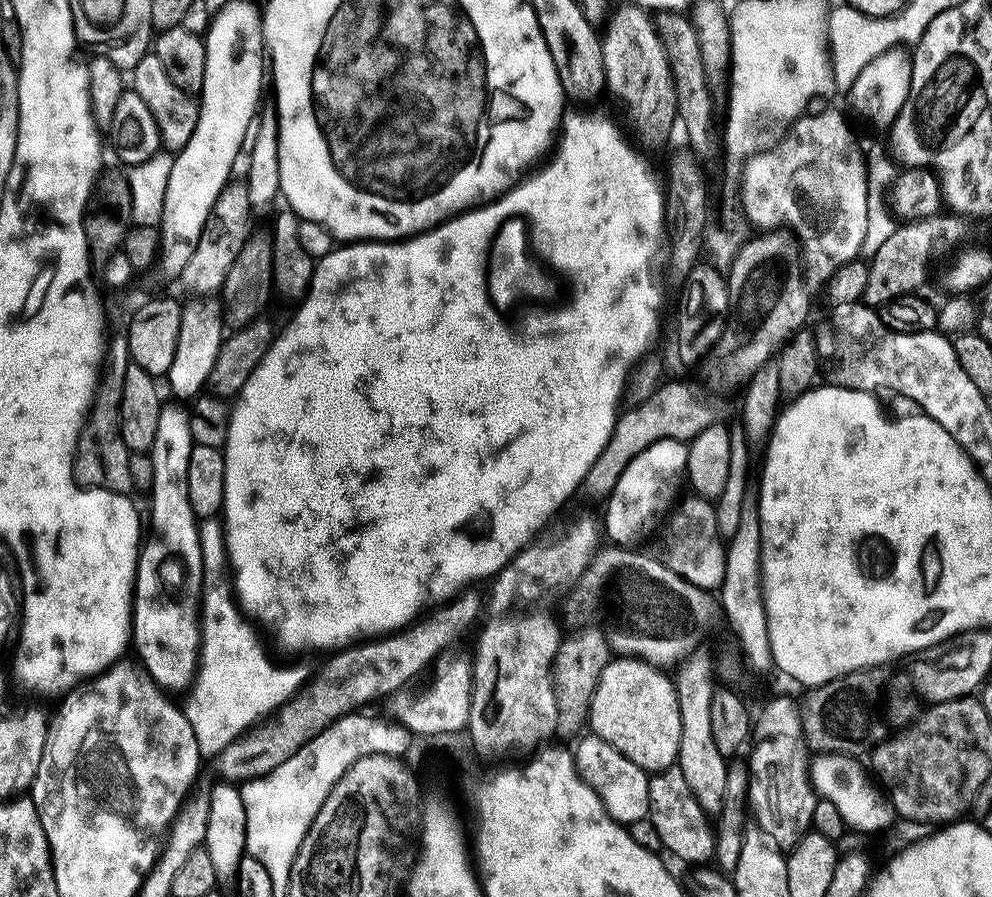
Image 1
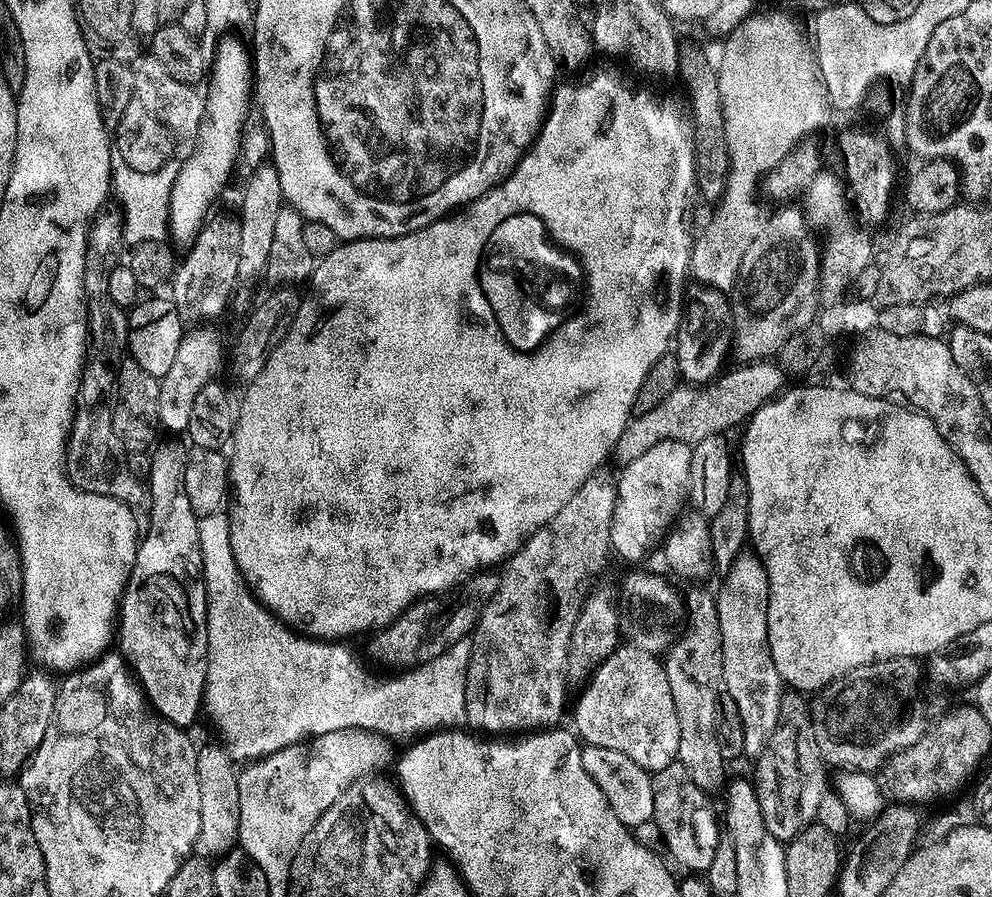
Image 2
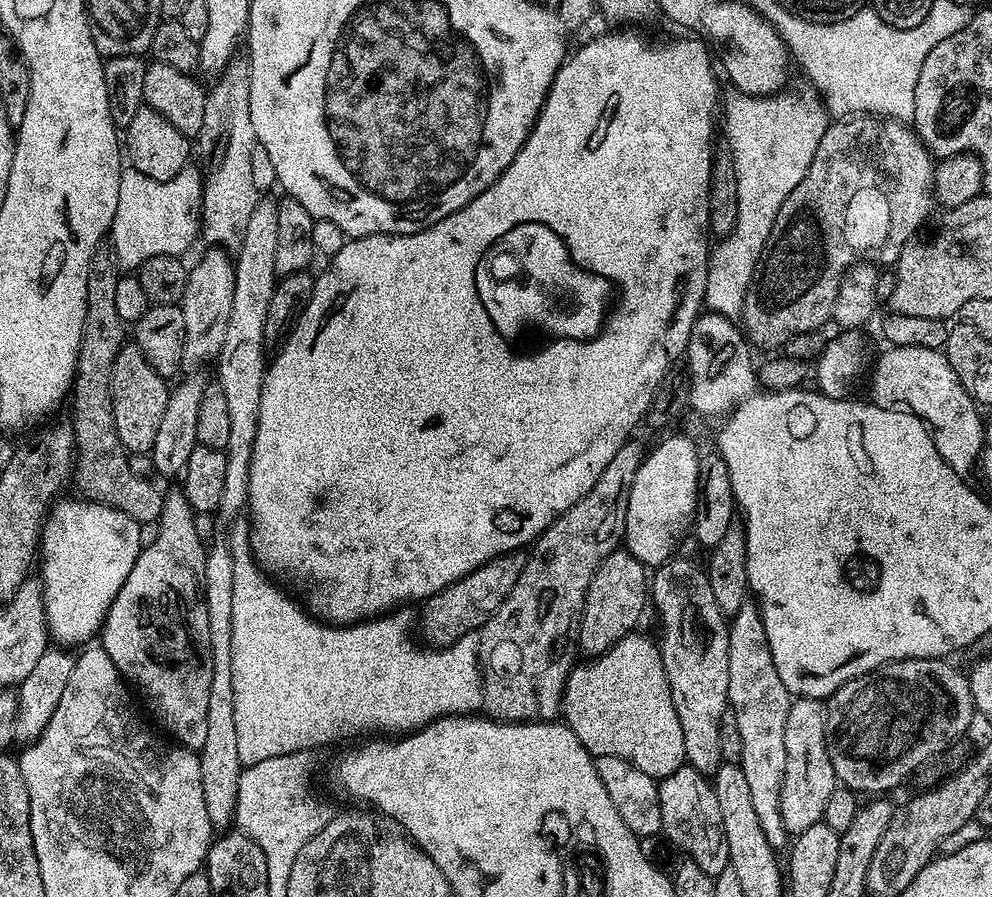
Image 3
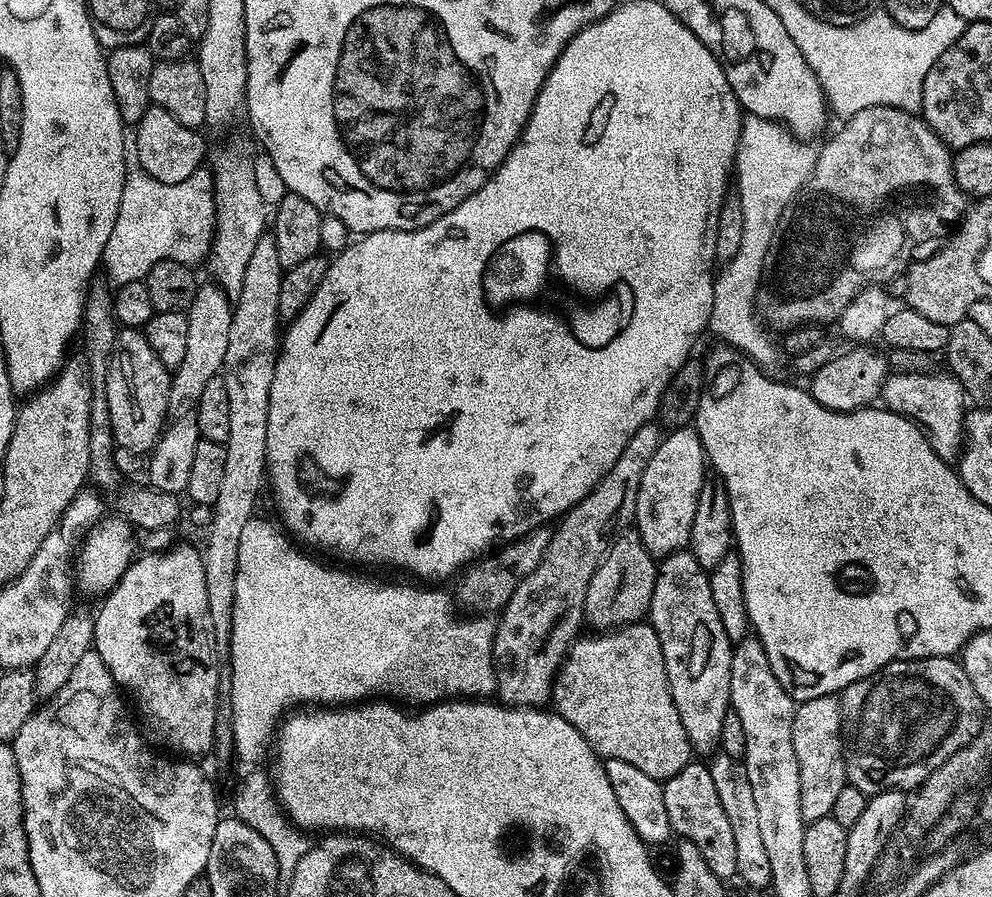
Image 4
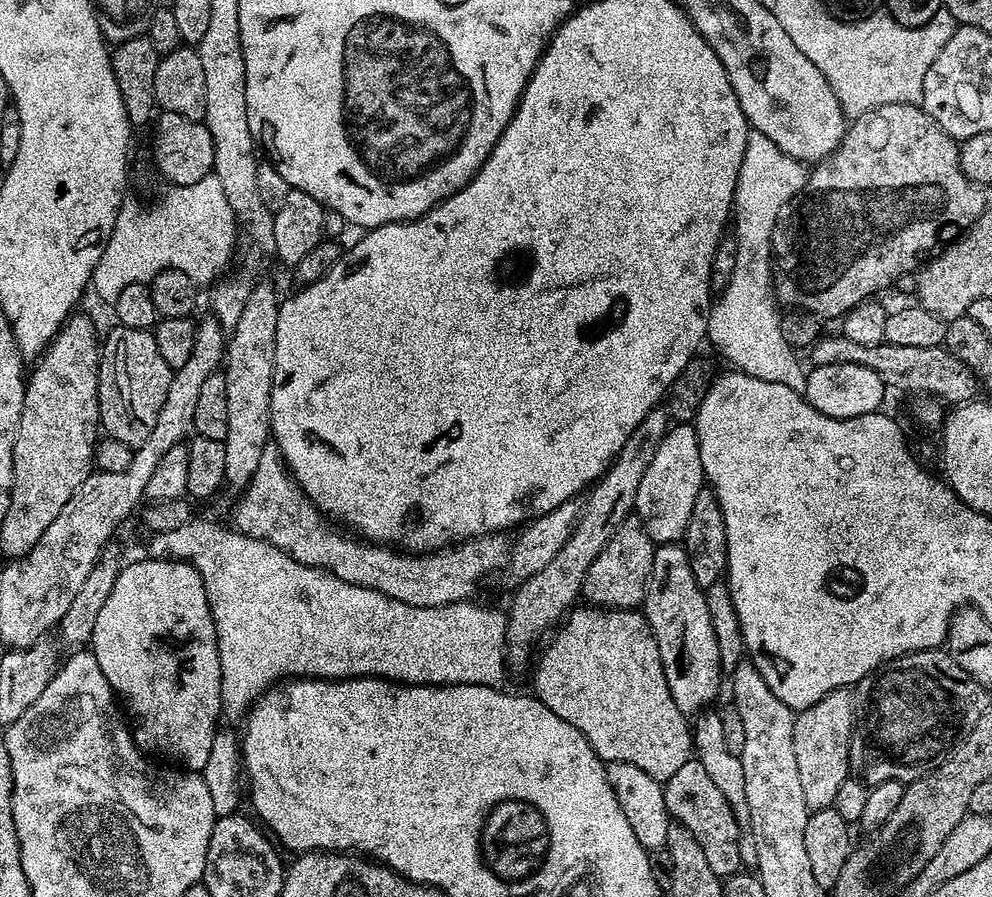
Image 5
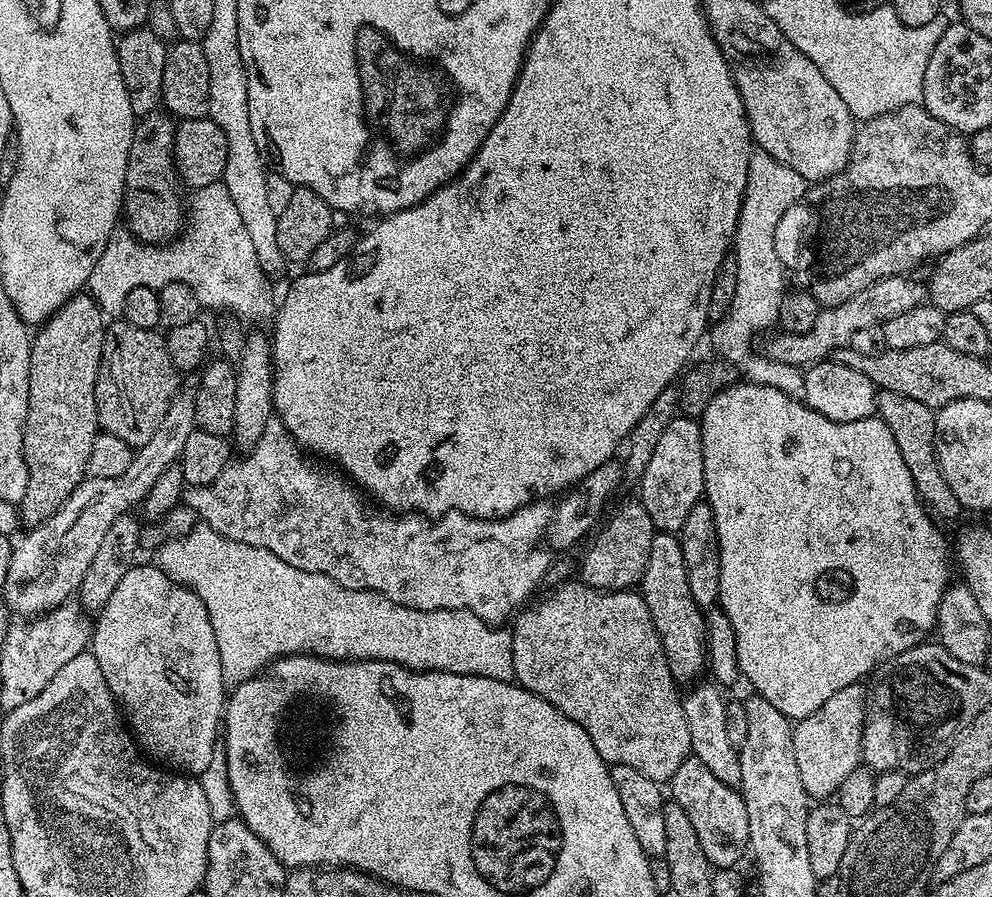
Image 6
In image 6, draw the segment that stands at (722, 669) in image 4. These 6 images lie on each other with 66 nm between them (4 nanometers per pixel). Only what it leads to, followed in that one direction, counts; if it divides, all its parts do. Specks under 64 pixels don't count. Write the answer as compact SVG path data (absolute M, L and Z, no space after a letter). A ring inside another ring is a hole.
M657 531L656 537L650 542L650 559L646 561L646 570L638 588L660 635L662 650L666 654L666 666L670 666L672 679L680 686L699 681L700 671L703 673L706 668L704 612L690 595L690 582L686 582L686 562L682 562L679 535Z

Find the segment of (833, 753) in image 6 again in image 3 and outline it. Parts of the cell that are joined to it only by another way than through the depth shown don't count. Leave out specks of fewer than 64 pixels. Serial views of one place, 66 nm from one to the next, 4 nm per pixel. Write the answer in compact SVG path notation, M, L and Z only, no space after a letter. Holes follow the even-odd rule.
M796 698L789 703L786 711L788 717L784 723L784 749L786 750L786 765L790 776L796 779L792 792L780 793L780 816L783 818L787 833L799 834L810 826L821 823L824 810L830 802L830 794L838 789L836 775L831 755L826 742L826 722L824 721L825 705L813 698Z

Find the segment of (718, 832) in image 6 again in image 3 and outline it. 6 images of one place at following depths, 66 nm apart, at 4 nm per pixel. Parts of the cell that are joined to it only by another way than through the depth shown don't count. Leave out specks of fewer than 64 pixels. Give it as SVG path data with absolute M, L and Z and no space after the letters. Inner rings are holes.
M681 766L674 774L663 777L656 789L655 803L660 806L660 826L663 835L668 835L672 844L677 844L684 852L689 852L691 863L699 868L707 869L712 855L716 852L716 844L708 837L708 819L718 813L716 794L706 779L705 773L691 766Z

